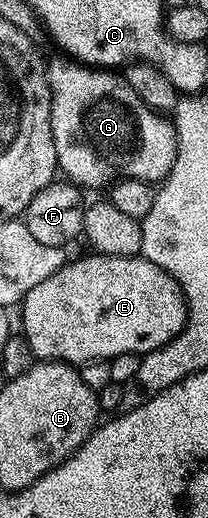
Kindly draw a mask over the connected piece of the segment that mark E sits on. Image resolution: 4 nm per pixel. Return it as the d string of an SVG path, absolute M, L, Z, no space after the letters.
M90 252L85 256L75 257L63 264L56 272L52 272L52 276L48 276L48 280L36 284L36 288L32 288L32 292L28 292L26 297L22 299L20 309L22 309L22 330L20 330L20 334L32 348L35 359L53 360L67 364L85 364L109 360L121 354L150 354L153 350L158 350L164 344L171 342L186 326L186 297L182 295L182 289L178 287L172 276L168 276L168 272L164 272L164 268L152 264L147 258L141 256L136 258L121 258L120 256L107 258L97 252Z

